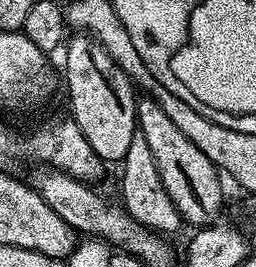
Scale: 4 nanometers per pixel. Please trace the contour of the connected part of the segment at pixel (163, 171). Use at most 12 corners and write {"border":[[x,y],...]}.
{"border":[[138,98],[137,129],[175,209],[216,224],[222,176],[156,101]]}

